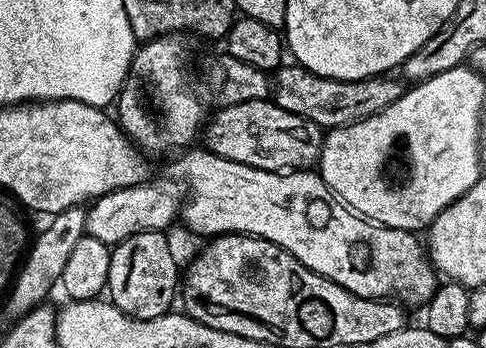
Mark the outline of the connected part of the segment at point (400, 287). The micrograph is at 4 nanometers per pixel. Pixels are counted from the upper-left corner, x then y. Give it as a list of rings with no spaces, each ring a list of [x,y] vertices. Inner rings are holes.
[[[197,148],[189,149],[187,152],[181,153],[179,155],[180,158],[176,162],[176,174],[178,177],[181,178],[182,181],[185,182],[186,185],[188,185],[188,194],[186,190],[186,197],[183,199],[182,202],[182,222],[184,218],[184,222],[186,225],[189,226],[190,229],[193,230],[196,234],[208,234],[207,236],[215,236],[218,234],[253,234],[256,238],[265,238],[266,240],[270,240],[274,244],[278,244],[282,247],[283,250],[286,252],[290,252],[293,256],[297,258],[299,262],[302,264],[306,264],[306,268],[310,268],[314,272],[318,272],[321,276],[324,278],[330,279],[332,282],[337,282],[338,285],[340,285],[342,288],[346,288],[349,290],[351,294],[357,294],[360,298],[378,298],[381,300],[395,300],[397,303],[403,304],[405,307],[411,308],[411,306],[420,306],[423,307],[431,298],[433,298],[434,295],[436,295],[436,288],[438,285],[438,274],[437,271],[434,269],[432,263],[429,261],[429,255],[426,253],[425,247],[422,245],[421,239],[420,242],[415,233],[411,230],[399,230],[398,228],[390,228],[389,226],[379,226],[376,222],[369,222],[366,218],[361,218],[359,214],[356,213],[354,210],[348,209],[347,206],[344,205],[343,202],[340,201],[339,198],[336,197],[335,194],[332,193],[332,189],[329,188],[329,186],[324,183],[322,179],[320,179],[319,173],[313,172],[311,169],[306,170],[290,170],[287,172],[281,172],[279,170],[263,170],[262,168],[250,168],[246,164],[238,164],[234,160],[226,160],[222,156],[218,156],[217,154],[212,153],[211,150],[207,148],[199,148],[200,150],[196,150]]]

